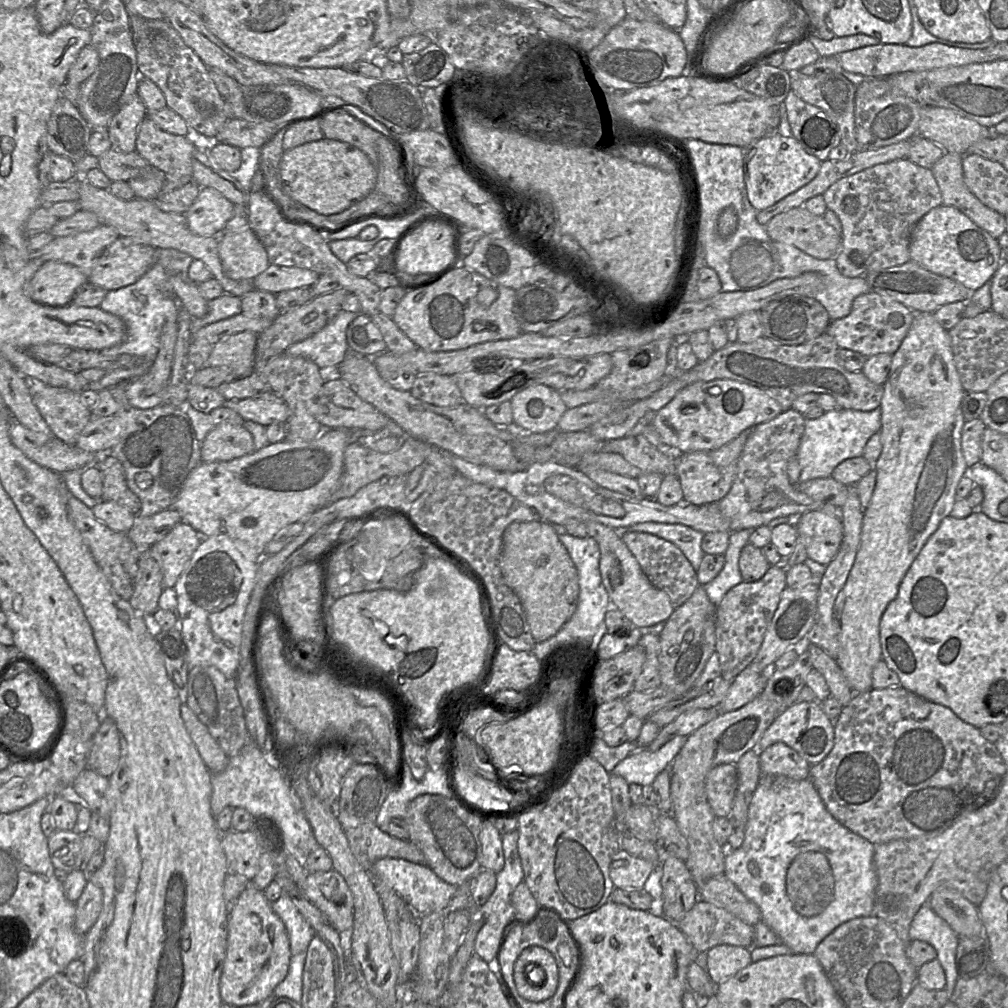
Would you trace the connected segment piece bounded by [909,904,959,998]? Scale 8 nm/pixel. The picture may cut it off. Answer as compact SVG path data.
M923 905L915 914L909 928L911 940L921 940L935 948L937 958L944 970L945 990L950 998L959 978L956 968L956 951L959 937L949 924L929 906Z

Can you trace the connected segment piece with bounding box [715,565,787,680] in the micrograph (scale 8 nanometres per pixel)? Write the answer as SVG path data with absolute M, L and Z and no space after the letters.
M771 565L760 580L743 581L731 588L716 606L715 649L723 678L733 680L754 660L786 586L786 570L782 565Z

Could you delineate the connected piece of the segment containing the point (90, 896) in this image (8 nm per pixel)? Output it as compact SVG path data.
M88 881L81 896L75 901L74 927L77 933L84 935L99 916L103 903L101 888Z

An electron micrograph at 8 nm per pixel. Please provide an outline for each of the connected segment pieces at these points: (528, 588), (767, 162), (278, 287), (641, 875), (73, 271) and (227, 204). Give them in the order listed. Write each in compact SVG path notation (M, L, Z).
M511 523L503 533L500 568L522 602L535 642L554 636L575 612L580 594L578 571L551 523Z
M778 129L755 141L745 149L744 181L751 205L757 210L766 209L789 194L808 184L818 174L821 161L805 151L800 142L785 129Z
M270 264L252 282L255 289L276 295L287 290L311 288L319 277L319 274L309 269Z
M620 849L610 863L610 878L615 888L644 889L646 881L655 869L651 862Z
M46 261L25 283L25 293L35 302L50 306L67 306L75 292L88 282L82 269L58 261Z
M200 188L191 207L185 212L189 229L203 237L218 236L235 213L236 205L211 188Z

